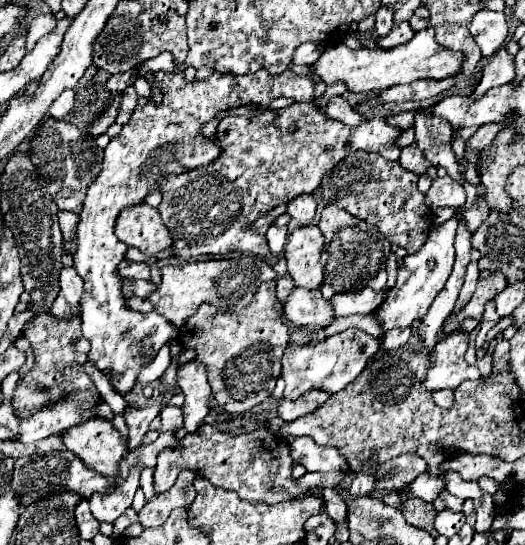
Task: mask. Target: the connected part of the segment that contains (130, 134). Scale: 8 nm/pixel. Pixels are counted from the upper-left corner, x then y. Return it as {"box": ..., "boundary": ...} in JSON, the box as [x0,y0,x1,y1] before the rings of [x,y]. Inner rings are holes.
{"box":[72,68,314,394],"boundary":[[[290,68],[280,74],[280,76],[272,76],[268,70],[258,70],[254,74],[246,74],[246,76],[234,76],[234,74],[218,74],[214,72],[208,80],[204,82],[184,82],[184,74],[166,74],[166,72],[154,72],[154,86],[162,88],[162,102],[156,104],[154,96],[138,98],[138,104],[134,108],[134,114],[130,118],[128,124],[122,126],[122,132],[116,138],[110,138],[110,144],[104,150],[104,162],[102,162],[102,170],[96,178],[96,182],[92,182],[92,186],[88,188],[86,200],[84,200],[84,208],[80,212],[80,224],[78,224],[78,236],[76,236],[76,254],[72,254],[74,258],[74,268],[78,272],[78,276],[84,280],[84,300],[82,300],[82,336],[92,344],[92,350],[88,354],[88,360],[94,362],[94,366],[98,370],[110,370],[116,372],[116,378],[112,378],[112,388],[120,394],[128,392],[134,382],[138,372],[144,368],[144,344],[146,340],[152,340],[150,346],[150,354],[152,358],[158,354],[158,350],[170,340],[178,336],[178,328],[174,324],[170,324],[166,318],[162,318],[158,312],[134,312],[126,306],[126,298],[122,296],[122,284],[120,284],[120,276],[116,276],[116,266],[124,260],[124,254],[128,250],[128,246],[124,246],[116,234],[114,234],[114,222],[120,214],[120,210],[124,210],[126,206],[134,206],[144,202],[144,198],[152,192],[156,192],[160,188],[160,180],[164,180],[164,176],[168,174],[182,174],[184,170],[194,170],[200,166],[208,166],[212,164],[218,156],[220,156],[220,146],[216,142],[216,134],[214,136],[202,136],[202,128],[208,124],[208,120],[220,116],[220,114],[228,114],[230,108],[236,108],[240,104],[258,104],[258,106],[268,106],[274,98],[278,96],[286,96],[286,98],[294,98],[296,102],[312,102],[314,98],[314,82],[308,76],[298,76],[294,74]]]}

